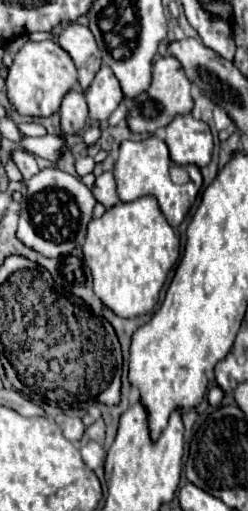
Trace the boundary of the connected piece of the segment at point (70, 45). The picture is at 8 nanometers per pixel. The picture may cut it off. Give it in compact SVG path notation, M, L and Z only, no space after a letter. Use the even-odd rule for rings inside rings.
M72 23L58 35L60 47L72 57L78 69L78 83L86 91L96 71L100 69L100 51L88 27Z

